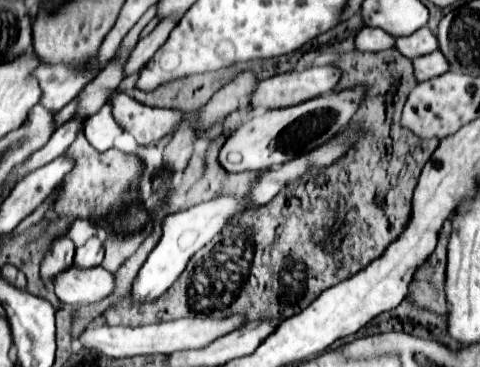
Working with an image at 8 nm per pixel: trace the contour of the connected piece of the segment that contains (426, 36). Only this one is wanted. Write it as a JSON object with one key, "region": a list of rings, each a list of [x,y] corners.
{"region":[[[422,27],[410,37],[398,37],[398,43],[394,47],[398,51],[402,51],[402,55],[414,59],[414,57],[422,57],[422,55],[428,55],[428,53],[436,51],[438,49],[438,39],[428,27]]]}

